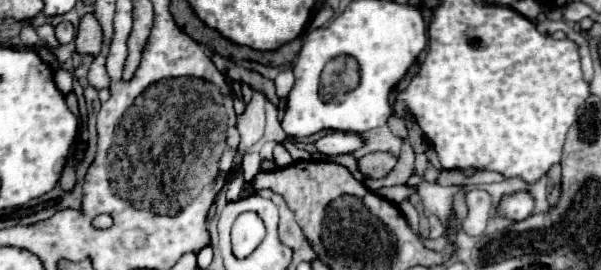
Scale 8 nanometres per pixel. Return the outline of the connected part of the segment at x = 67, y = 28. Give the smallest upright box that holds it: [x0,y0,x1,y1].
[55,22,75,44]

